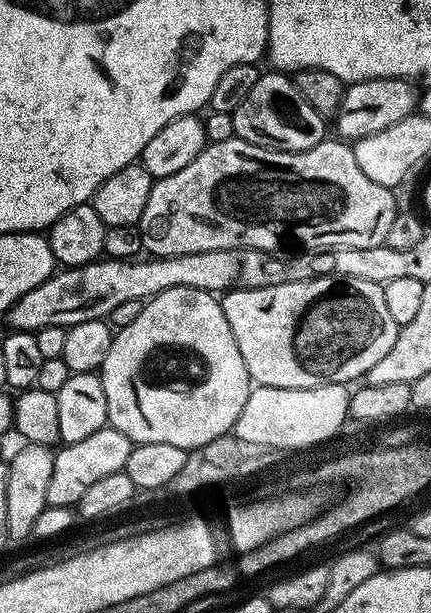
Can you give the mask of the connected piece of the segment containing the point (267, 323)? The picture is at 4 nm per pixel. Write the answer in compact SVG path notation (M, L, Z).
M328 276L303 279L302 282L279 283L278 285L259 287L258 289L231 289L220 298L220 303L223 315L231 327L231 335L239 347L244 372L247 374L248 380L257 387L262 385L279 387L280 389L310 389L320 385L345 387L348 381L353 381L356 377L364 378L369 369L375 367L375 363L379 363L379 359L383 359L383 355L387 355L387 351L391 351L399 328L395 319L391 319L391 311L387 311L387 299L383 299L382 286L364 279L354 281L349 280L348 277Z

